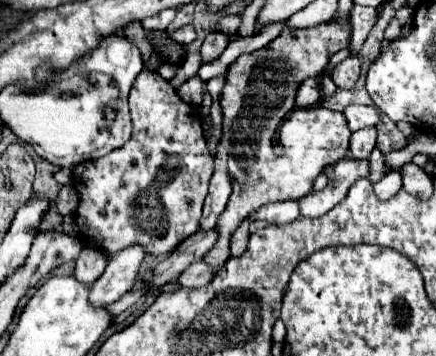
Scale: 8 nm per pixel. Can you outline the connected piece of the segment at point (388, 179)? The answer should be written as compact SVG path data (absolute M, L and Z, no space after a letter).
M391 171L373 187L375 187L375 193L379 199L389 199L389 197L397 195L397 191L401 191L401 175L397 171Z

